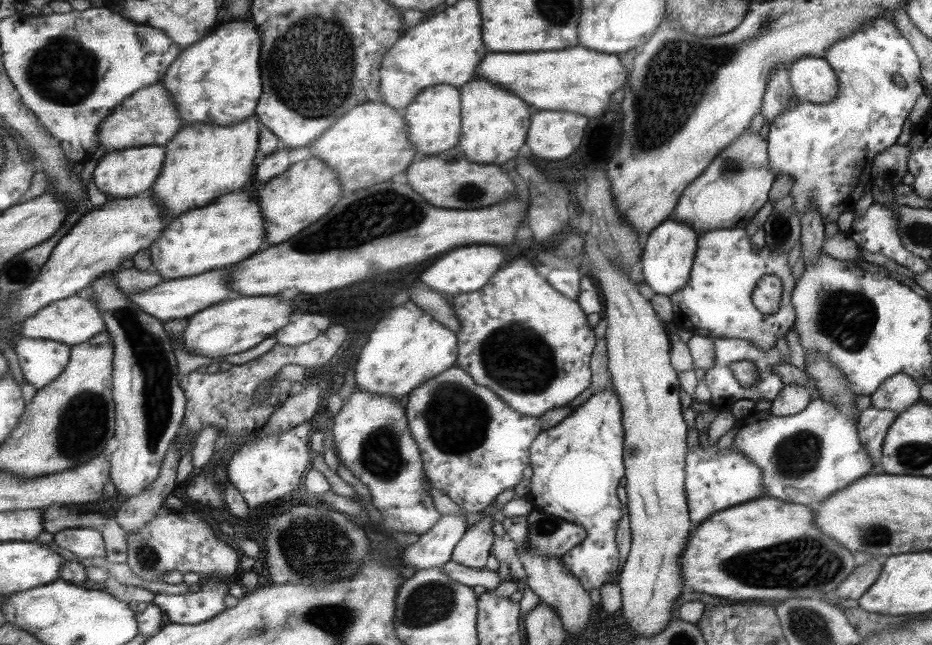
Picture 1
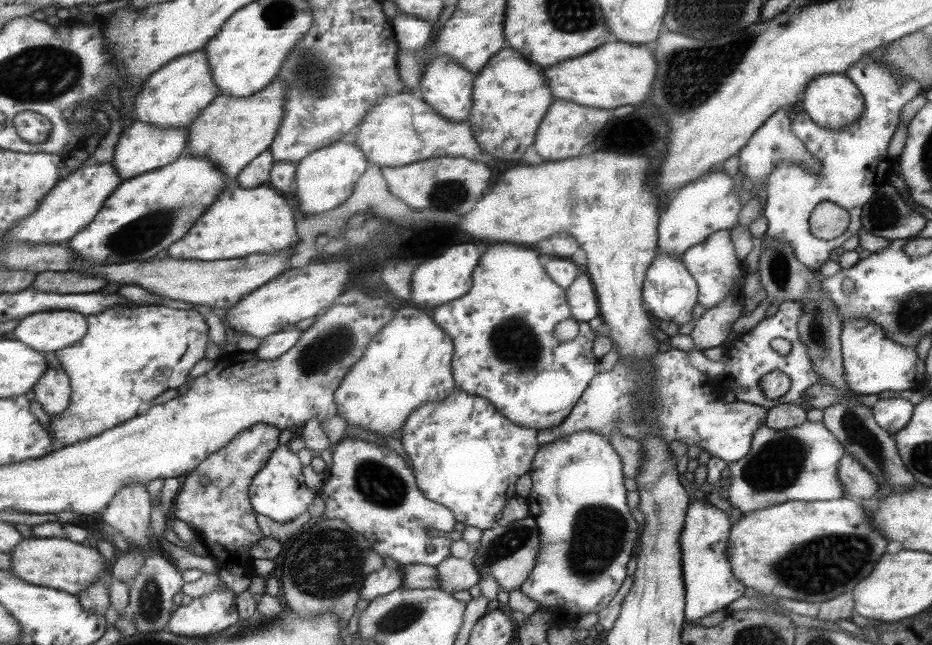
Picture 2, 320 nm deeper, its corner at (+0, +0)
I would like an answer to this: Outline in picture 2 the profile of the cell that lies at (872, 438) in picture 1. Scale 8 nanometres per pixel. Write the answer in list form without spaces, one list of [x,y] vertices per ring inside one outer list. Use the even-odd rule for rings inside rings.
[[[846,452],[838,462],[839,484],[842,485],[842,491],[855,498],[867,500],[875,494],[877,484],[871,477],[871,473],[867,473],[858,460],[853,456],[849,456]]]

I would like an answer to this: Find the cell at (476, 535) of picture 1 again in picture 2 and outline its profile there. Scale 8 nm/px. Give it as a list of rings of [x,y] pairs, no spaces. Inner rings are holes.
[[[447,556],[435,570],[438,588],[450,594],[457,590],[467,590],[479,580],[472,564],[462,558]]]

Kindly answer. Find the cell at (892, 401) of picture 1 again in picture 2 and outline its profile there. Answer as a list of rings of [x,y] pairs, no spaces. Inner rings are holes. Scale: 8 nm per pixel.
[[[901,398],[879,399],[870,411],[874,421],[892,436],[910,422],[914,406]]]

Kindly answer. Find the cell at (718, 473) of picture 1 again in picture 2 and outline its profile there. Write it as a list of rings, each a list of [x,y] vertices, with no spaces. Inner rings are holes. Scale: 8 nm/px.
[[[693,500],[687,508],[679,535],[682,553],[682,581],[686,585],[686,615],[684,622],[697,624],[699,618],[713,614],[743,594],[743,583],[732,573],[726,546],[732,524],[725,513],[703,501]]]

